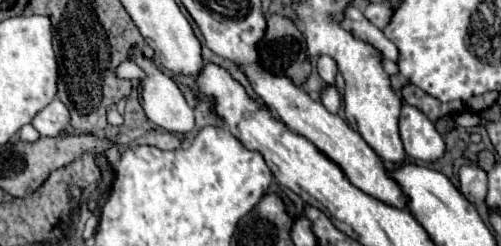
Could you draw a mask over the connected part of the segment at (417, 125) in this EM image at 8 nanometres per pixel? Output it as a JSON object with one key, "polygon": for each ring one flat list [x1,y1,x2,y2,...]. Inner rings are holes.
{"polygon":[[410,104,402,106,400,114,400,136,404,150,410,158,434,162,444,154,444,140,428,120,428,116]]}

